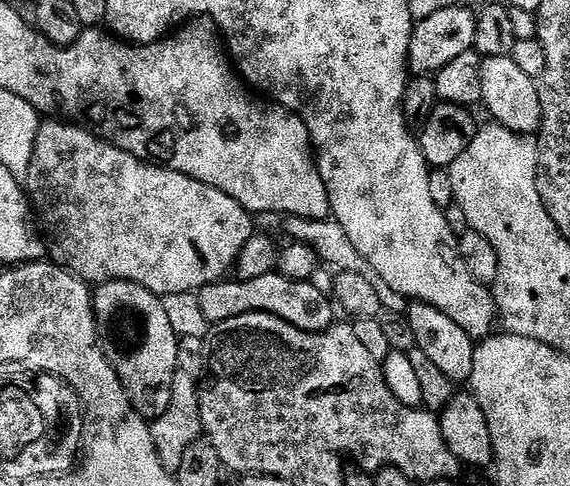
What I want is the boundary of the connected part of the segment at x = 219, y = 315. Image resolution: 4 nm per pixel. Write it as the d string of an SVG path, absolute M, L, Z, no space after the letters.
M278 271L269 275L261 275L261 279L249 279L248 281L224 279L222 281L214 281L212 285L207 285L203 289L198 290L197 296L201 305L201 312L211 325L219 325L225 319L237 319L237 315L245 315L246 313L268 313L293 327L297 327L301 331L323 333L336 324L337 321L337 317L335 317L337 309L330 296L321 294L310 281L294 281L288 277L283 277Z

